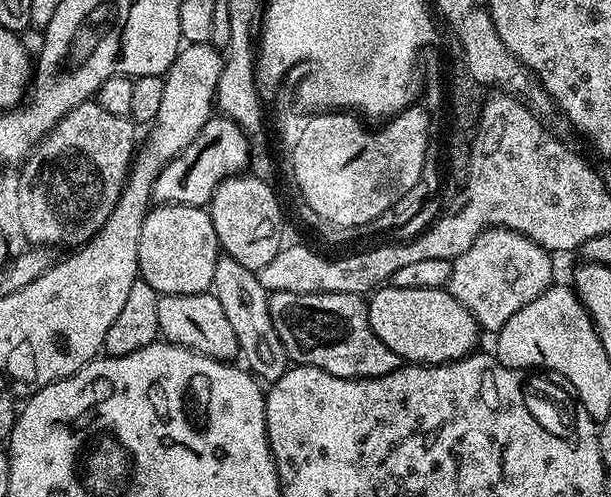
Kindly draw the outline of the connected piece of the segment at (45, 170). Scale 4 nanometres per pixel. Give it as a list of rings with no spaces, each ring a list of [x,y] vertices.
[[[91,99],[67,111],[64,119],[58,121],[58,126],[56,126],[55,129],[51,129],[50,132],[31,149],[25,161],[21,162],[19,169],[22,170],[18,173],[18,225],[22,228],[23,235],[30,240],[29,244],[31,246],[55,247],[54,245],[70,245],[69,247],[77,247],[86,244],[91,237],[96,236],[96,234],[101,231],[102,224],[106,222],[108,215],[112,215],[112,211],[118,202],[118,196],[122,194],[123,184],[128,176],[132,160],[136,155],[134,128],[136,128],[135,122],[131,120],[130,117],[112,115],[112,111],[104,111],[104,107],[100,107],[97,100]]]

